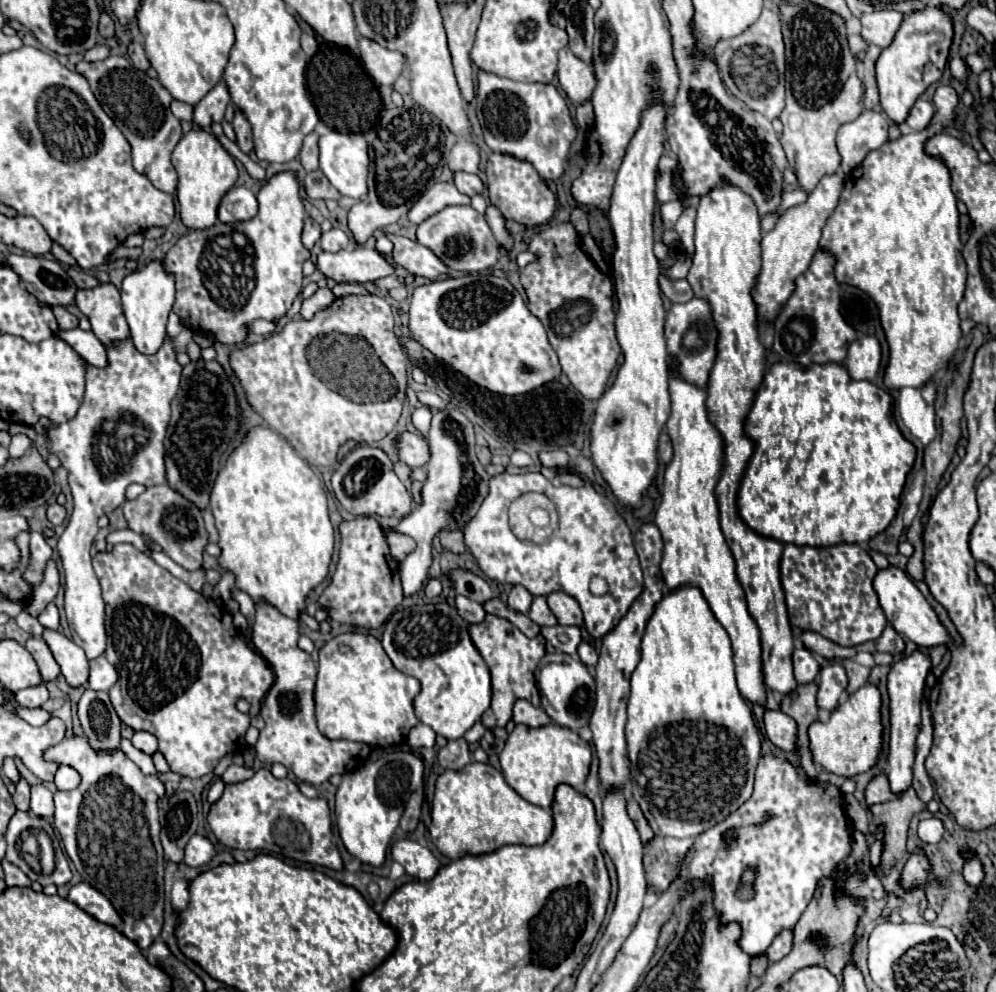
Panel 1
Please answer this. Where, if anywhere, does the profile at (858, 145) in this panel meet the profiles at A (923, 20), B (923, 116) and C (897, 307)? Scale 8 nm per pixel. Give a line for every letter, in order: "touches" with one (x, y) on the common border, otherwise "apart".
A: touches (885, 115)
B: apart
C: touches (865, 157)

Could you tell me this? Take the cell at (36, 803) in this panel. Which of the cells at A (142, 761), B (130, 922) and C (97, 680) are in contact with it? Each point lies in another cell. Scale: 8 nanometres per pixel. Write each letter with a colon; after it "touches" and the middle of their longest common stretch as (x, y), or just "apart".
A: apart
B: touches (54, 803)
C: apart

